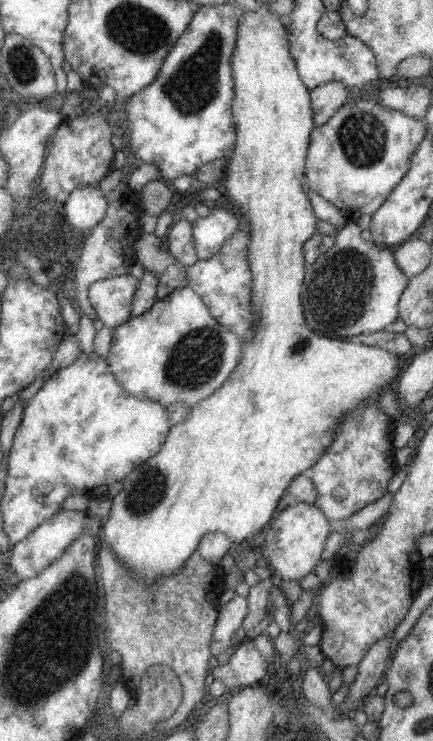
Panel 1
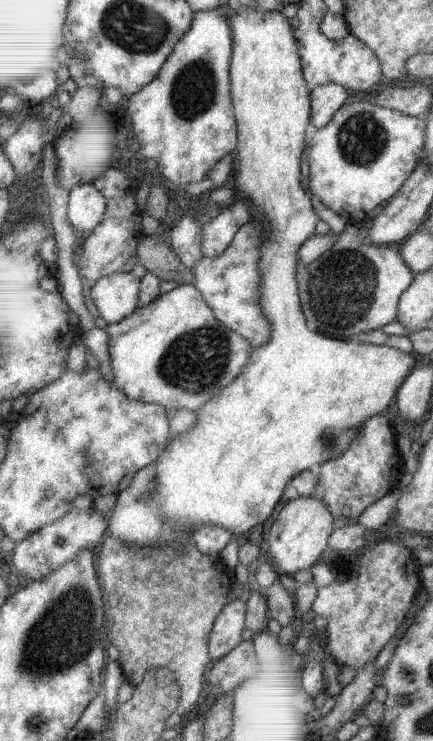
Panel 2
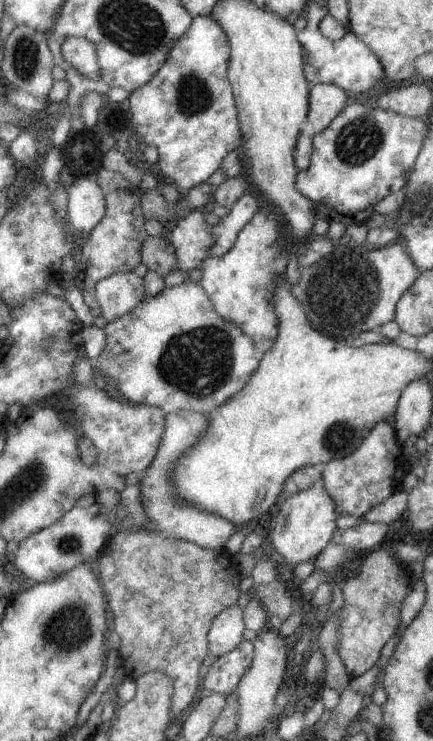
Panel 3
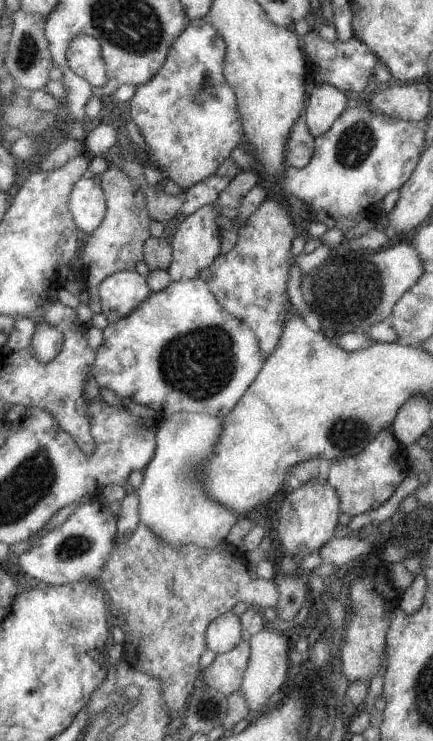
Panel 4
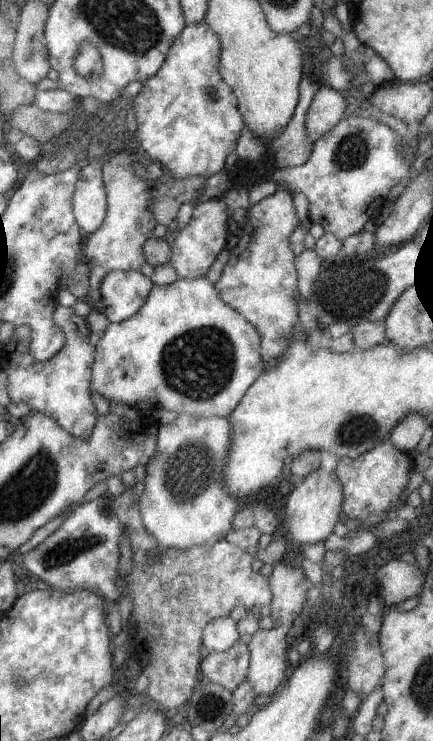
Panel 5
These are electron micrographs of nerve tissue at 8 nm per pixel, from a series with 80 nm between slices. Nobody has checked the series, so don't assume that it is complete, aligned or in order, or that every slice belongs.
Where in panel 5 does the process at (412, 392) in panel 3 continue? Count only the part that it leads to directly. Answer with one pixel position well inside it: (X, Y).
(405, 437)

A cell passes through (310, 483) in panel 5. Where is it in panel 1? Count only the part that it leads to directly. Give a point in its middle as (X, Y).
(293, 544)

